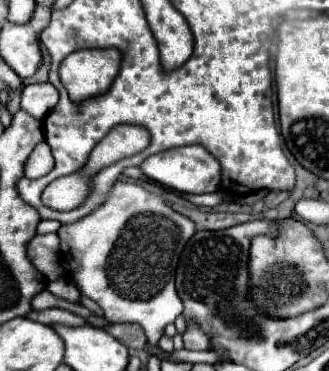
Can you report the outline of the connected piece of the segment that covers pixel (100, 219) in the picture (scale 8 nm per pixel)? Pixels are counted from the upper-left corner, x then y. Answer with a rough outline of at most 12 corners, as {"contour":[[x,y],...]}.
{"contour":[[141,185],[61,225],[71,281],[157,347],[195,223]]}

